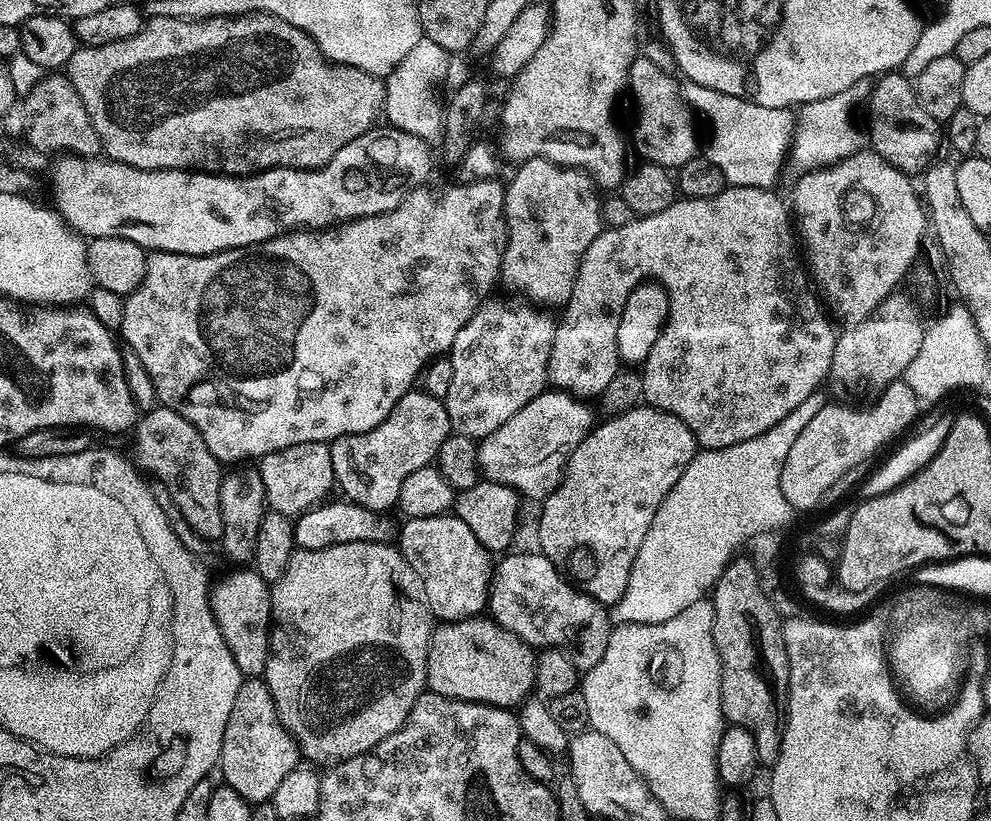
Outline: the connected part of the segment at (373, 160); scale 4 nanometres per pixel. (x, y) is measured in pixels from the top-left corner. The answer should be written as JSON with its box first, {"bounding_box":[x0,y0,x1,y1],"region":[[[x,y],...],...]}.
{"bounding_box":[52,126,432,256],"region":[[[374,126],[368,132],[364,132],[354,142],[346,142],[334,158],[319,170],[307,168],[271,168],[265,172],[258,172],[255,176],[222,176],[211,172],[197,172],[195,170],[181,170],[179,168],[159,168],[158,170],[142,170],[129,164],[120,164],[116,160],[107,158],[89,158],[77,154],[64,154],[59,157],[60,161],[52,168],[52,200],[55,211],[61,220],[71,231],[85,237],[109,236],[110,238],[130,238],[130,242],[138,242],[145,250],[152,252],[173,252],[174,254],[190,254],[191,256],[205,256],[231,248],[251,248],[255,245],[266,242],[270,238],[280,235],[285,230],[312,230],[331,222],[343,222],[354,220],[357,216],[373,216],[394,210],[404,201],[405,196],[413,188],[419,188],[425,183],[424,179],[432,172],[432,152],[429,141],[414,134],[404,132],[401,129],[391,126]]]}

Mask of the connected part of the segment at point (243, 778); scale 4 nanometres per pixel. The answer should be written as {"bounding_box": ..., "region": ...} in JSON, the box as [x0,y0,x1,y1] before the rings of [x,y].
{"bounding_box":[218,678,301,804],"region":[[[260,678],[241,679],[230,719],[226,721],[226,734],[222,734],[218,772],[224,775],[223,783],[238,790],[249,804],[263,804],[271,801],[282,778],[297,768],[301,760],[300,747],[282,726],[268,685]]]}

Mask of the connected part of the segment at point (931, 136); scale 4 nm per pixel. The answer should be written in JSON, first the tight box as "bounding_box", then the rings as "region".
{"bounding_box":[868,71,942,173],"region":[[[899,71],[885,72],[873,84],[876,85],[868,100],[868,116],[872,119],[871,151],[886,158],[886,162],[900,172],[923,173],[937,159],[940,140],[942,144],[941,121],[930,118],[930,114],[922,110],[913,81]]]}

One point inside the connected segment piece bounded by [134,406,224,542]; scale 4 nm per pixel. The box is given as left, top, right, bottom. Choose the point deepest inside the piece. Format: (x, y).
(168, 446)

